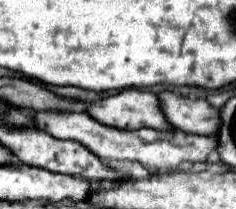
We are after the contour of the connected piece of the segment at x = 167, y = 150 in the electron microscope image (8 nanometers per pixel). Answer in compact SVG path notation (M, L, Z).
M45 110L45 112L29 112L31 120L37 124L39 130L51 134L53 138L63 138L63 140L75 140L81 142L85 148L89 148L97 156L107 156L115 160L131 160L131 162L141 162L149 170L169 170L177 168L183 160L189 162L205 162L209 152L215 150L217 146L217 136L195 136L195 134L185 134L181 130L153 130L153 128L139 128L139 130L119 130L113 126L99 124L91 116L77 114L77 112L57 112L57 110Z

